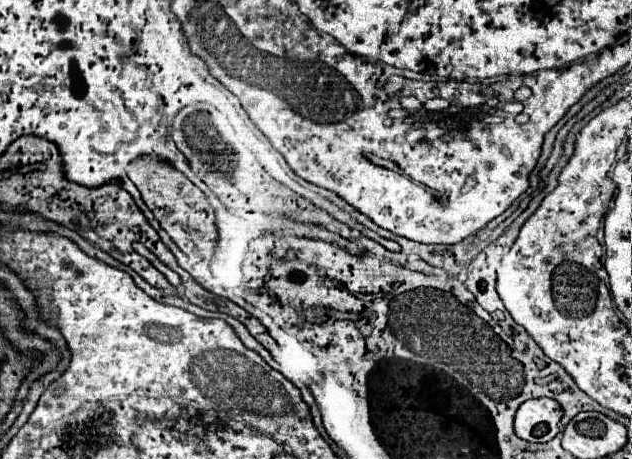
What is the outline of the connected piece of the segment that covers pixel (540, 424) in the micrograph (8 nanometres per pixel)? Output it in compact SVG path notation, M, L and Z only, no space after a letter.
M548 397L530 399L520 405L514 419L514 431L524 441L546 443L552 437L556 437L560 419L562 407L558 401Z

